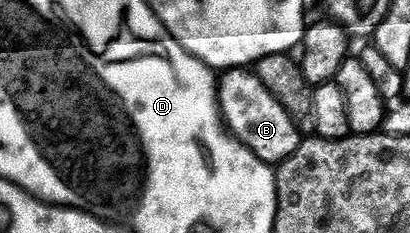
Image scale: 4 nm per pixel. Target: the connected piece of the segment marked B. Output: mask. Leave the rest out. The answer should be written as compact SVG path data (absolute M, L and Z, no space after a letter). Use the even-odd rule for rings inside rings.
M231 68L221 73L218 80L218 111L221 112L230 135L266 164L277 166L298 149L299 125L286 113L284 106L276 102L268 86L264 86L264 82L260 82L253 71Z

